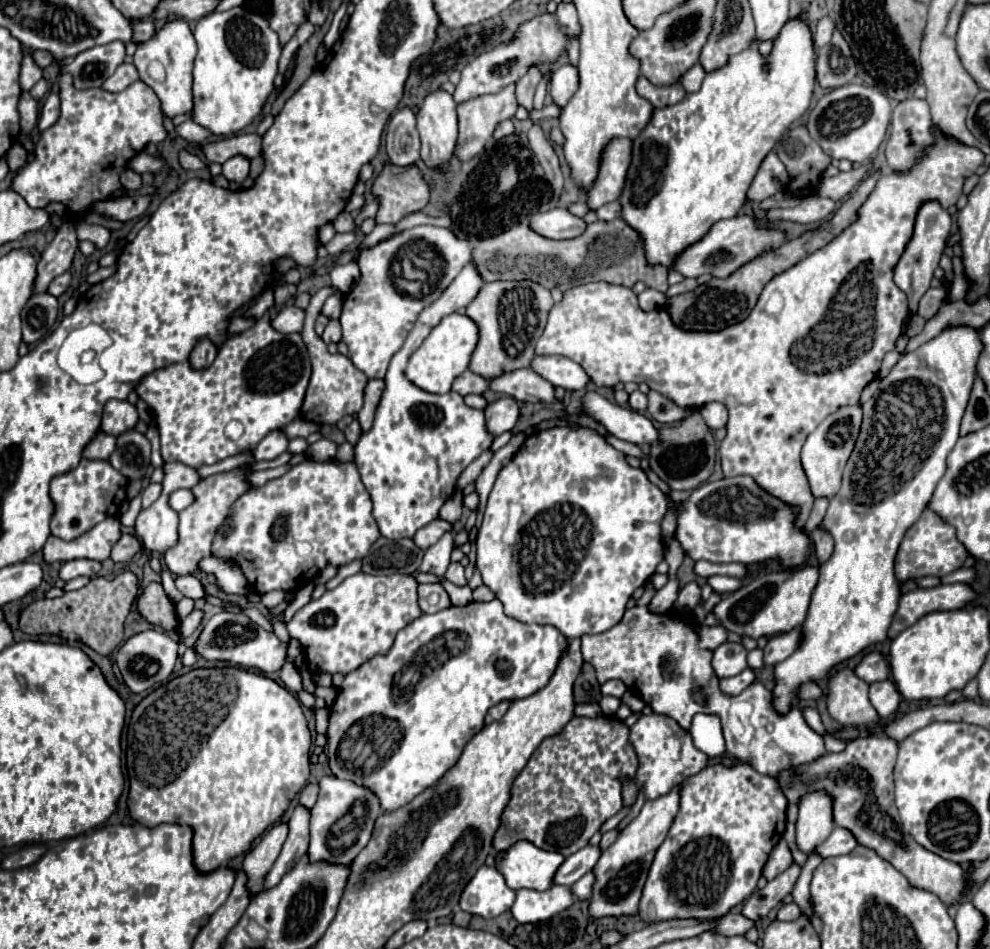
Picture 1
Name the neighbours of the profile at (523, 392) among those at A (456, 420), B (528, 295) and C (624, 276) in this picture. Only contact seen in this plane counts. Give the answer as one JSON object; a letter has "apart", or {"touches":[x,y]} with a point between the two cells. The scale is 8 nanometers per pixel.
{"A":"apart","B":{"touches":[509,371]},"C":"apart"}

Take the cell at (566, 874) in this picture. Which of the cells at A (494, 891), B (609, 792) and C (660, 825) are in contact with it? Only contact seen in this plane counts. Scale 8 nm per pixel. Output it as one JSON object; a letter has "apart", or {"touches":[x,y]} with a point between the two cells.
{"A":"apart","B":{"touches":[577,850]},"C":{"touches":[596,862]}}

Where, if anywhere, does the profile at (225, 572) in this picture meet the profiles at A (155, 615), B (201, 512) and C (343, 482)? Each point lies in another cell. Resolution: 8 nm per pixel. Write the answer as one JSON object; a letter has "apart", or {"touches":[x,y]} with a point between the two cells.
{"A":"apart","B":{"touches":[201,559]},"C":{"touches":[237,568]}}

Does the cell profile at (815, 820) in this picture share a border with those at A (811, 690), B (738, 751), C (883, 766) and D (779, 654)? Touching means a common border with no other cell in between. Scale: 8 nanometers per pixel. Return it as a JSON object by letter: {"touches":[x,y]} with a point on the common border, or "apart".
{"A":"apart","B":"apart","C":{"touches":[830,799]},"D":"apart"}

